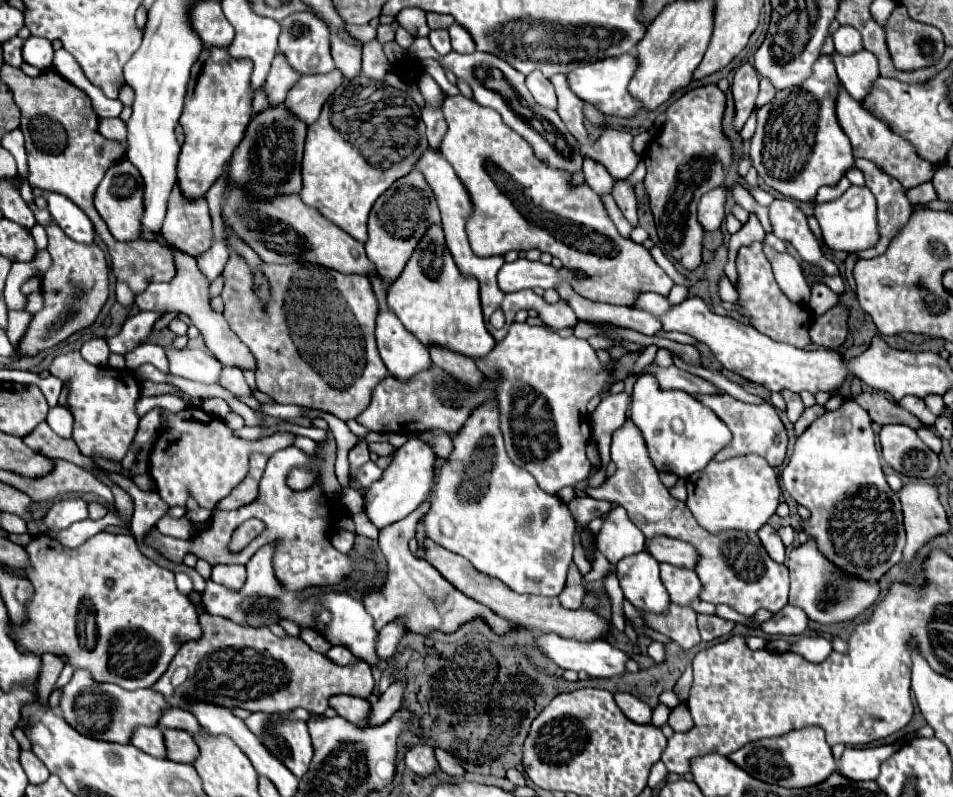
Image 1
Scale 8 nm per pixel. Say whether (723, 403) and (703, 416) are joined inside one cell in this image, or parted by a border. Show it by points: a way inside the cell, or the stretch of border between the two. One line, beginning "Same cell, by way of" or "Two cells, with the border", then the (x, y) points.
Two cells, with the border (695, 395), (702, 404), (705, 404), (716, 413), (716, 416), (728, 426), (731, 432)

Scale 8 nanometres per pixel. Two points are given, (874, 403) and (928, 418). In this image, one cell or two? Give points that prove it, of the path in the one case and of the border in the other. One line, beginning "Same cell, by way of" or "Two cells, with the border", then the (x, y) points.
Two cells, with the border (896, 402), (897, 405), (905, 408), (916, 416), (918, 420), (921, 420), (928, 428)

